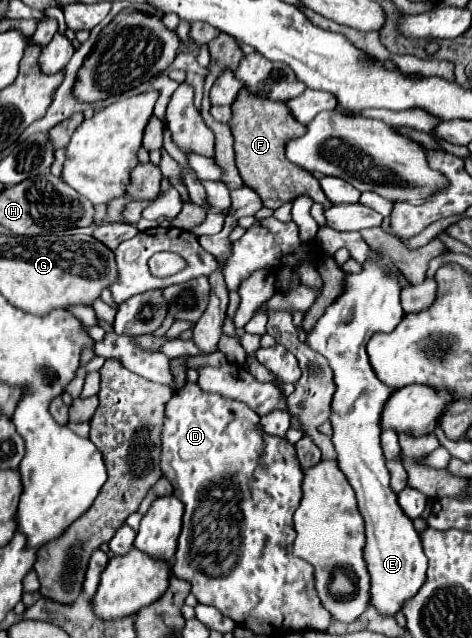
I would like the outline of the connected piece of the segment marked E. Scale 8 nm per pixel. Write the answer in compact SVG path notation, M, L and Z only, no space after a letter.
M376 249L370 251L376 255L376 259L366 261L360 273L344 275L342 293L314 323L306 343L314 351L322 353L334 369L336 393L330 415L334 429L332 443L338 453L338 465L348 477L358 499L358 509L366 521L364 559L370 573L372 603L380 613L394 615L402 607L402 601L414 597L414 593L418 593L422 587L428 559L422 551L422 543L418 541L418 533L412 521L402 513L396 501L396 493L390 489L390 475L380 447L380 413L392 389L382 385L370 367L366 343L378 331L392 331L404 311L400 307L400 269L386 253Z

